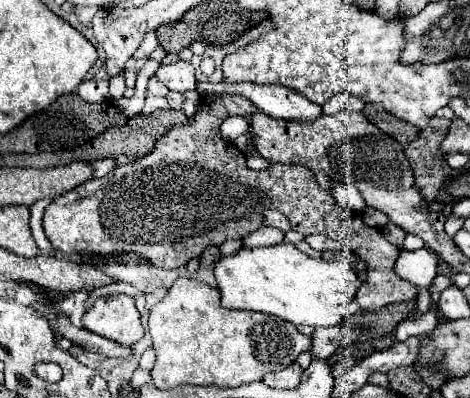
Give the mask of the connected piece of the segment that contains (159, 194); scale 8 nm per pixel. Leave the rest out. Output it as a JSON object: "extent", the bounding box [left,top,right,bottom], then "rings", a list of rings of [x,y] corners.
{"extent":[43,95,419,311],"rings":[[[207,95],[205,101],[213,105],[203,103],[191,125],[173,127],[163,139],[159,139],[155,151],[145,155],[139,163],[121,165],[119,169],[115,169],[115,173],[89,179],[79,187],[71,189],[69,193],[53,199],[43,215],[43,229],[51,245],[65,255],[137,253],[161,269],[175,269],[187,265],[191,259],[199,259],[209,245],[221,247],[227,239],[243,239],[249,233],[257,231],[263,225],[263,211],[273,207],[279,209],[291,221],[293,231],[299,231],[303,235],[323,233],[347,245],[367,263],[367,281],[357,291],[357,301],[365,311],[377,311],[389,303],[417,299],[419,289],[397,277],[393,269],[401,249],[391,245],[383,237],[381,229],[367,227],[361,215],[339,207],[329,195],[329,191],[319,187],[315,175],[307,167],[275,163],[269,169],[253,171],[247,167],[243,151],[239,151],[233,143],[221,137],[219,125],[229,115],[253,115],[257,111],[251,101],[247,101],[243,95]]]}

